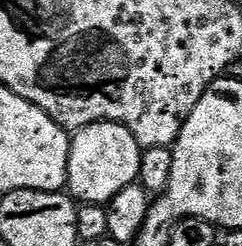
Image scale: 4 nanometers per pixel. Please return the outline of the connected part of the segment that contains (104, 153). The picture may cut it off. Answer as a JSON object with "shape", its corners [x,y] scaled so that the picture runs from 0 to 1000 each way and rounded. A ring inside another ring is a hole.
{"shape":[[[376,500],[298,549],[289,638],[273,671],[264,740],[298,813],[335,841],[421,841],[442,850],[455,817],[579,724],[579,638],[587,606],[500,500]]]}

